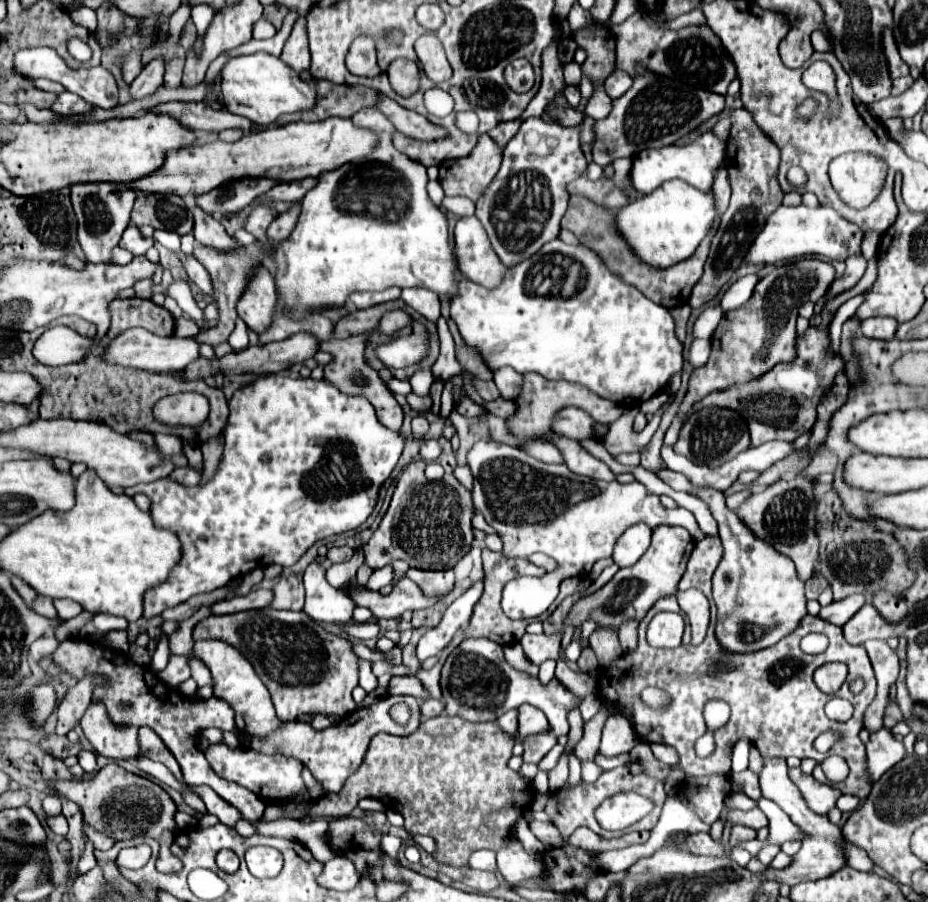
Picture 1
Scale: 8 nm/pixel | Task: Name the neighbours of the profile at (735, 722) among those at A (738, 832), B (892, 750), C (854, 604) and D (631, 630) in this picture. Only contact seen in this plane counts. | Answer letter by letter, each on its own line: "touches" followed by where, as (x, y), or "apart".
A: apart
B: touches (865, 765)
C: touches (829, 621)
D: touches (637, 642)

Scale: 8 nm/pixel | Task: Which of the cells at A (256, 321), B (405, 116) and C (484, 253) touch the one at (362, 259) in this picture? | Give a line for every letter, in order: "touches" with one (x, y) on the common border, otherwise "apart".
A: touches (277, 289)
B: touches (387, 117)
C: touches (459, 264)

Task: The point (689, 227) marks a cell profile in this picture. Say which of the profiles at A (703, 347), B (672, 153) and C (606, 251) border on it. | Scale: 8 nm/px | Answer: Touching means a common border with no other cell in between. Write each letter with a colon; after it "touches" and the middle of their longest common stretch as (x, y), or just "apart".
A: apart
B: touches (679, 179)
C: touches (645, 261)

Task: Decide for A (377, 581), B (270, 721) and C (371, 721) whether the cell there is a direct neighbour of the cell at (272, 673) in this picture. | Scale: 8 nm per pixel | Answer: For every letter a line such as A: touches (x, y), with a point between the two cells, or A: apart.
A: apart
B: touches (253, 669)
C: touches (294, 720)

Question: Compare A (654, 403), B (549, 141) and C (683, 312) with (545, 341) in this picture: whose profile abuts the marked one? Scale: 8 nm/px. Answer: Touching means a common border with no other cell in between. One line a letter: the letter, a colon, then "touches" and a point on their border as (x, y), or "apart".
A: touches (651, 396)
B: touches (534, 253)
C: touches (675, 327)

